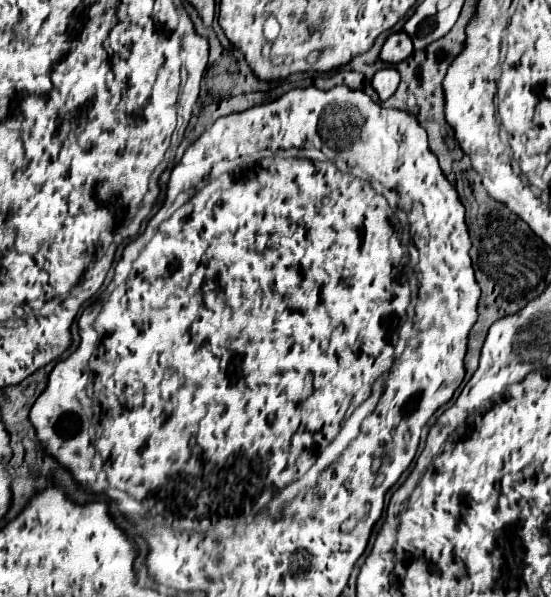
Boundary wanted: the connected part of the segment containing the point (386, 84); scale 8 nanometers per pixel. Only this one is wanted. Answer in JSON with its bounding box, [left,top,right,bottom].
[372,66,400,102]

